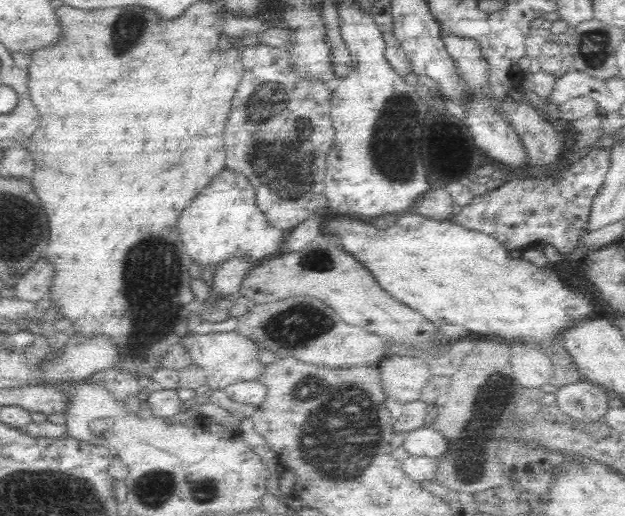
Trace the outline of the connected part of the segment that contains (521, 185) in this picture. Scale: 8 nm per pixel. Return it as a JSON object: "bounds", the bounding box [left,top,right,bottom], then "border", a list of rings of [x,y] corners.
{"bounds":[450,149,609,255],"border":[[[593,149],[569,167],[547,179],[514,178],[496,191],[474,196],[468,207],[450,218],[454,223],[494,236],[508,251],[528,249],[540,241],[552,245],[560,255],[574,253],[587,229],[592,203],[608,171],[609,151]]]}

